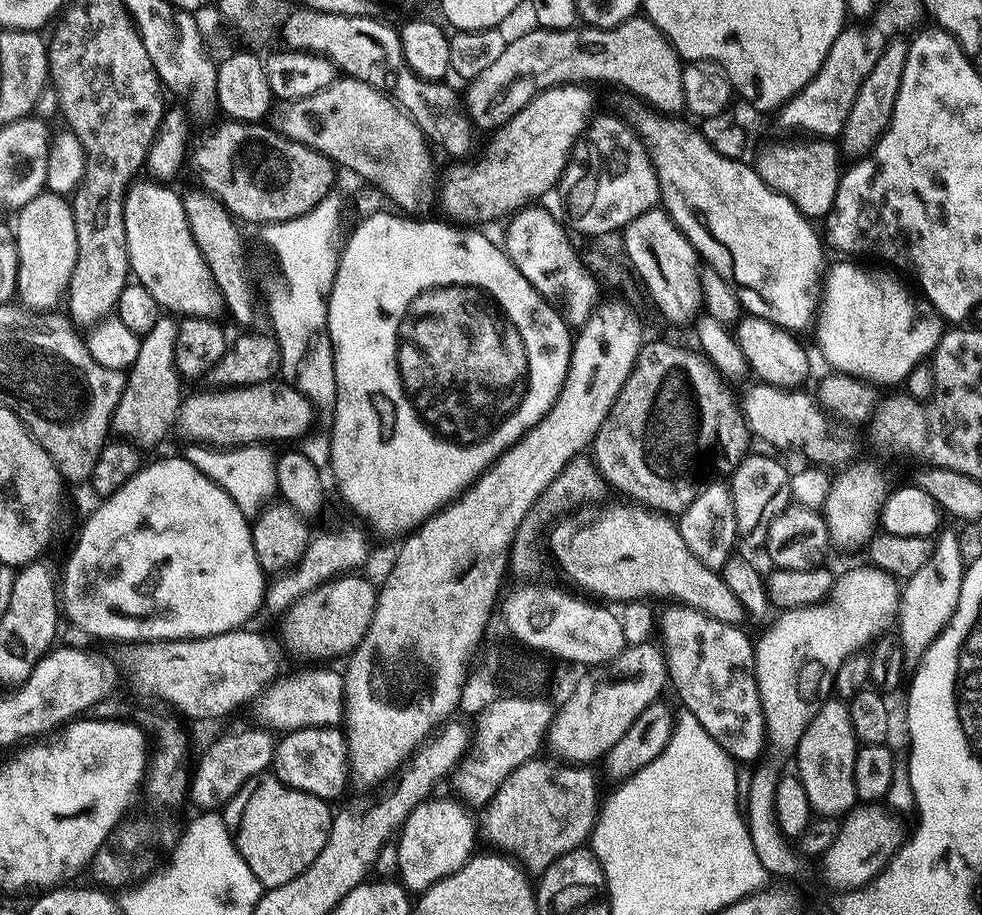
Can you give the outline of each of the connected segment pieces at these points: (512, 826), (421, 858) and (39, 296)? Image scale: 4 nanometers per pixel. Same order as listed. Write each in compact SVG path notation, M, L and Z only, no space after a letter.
M540 759L527 760L525 764L518 766L518 770L510 773L482 812L483 839L485 836L496 847L493 849L497 853L514 860L528 874L544 872L558 858L562 858L562 854L581 847L591 837L592 825L596 823L598 815L598 799L596 800L596 788L592 785L591 767L547 764Z
M425 800L412 810L399 829L400 845L396 848L396 864L400 867L398 880L409 893L425 892L442 878L457 872L473 855L476 836L478 840L477 821L476 824L472 821L473 813L463 803L452 800Z
M47 190L40 192L16 213L14 235L20 269L16 272L18 300L33 310L52 310L61 303L76 265L78 242L74 231L72 205L65 197Z

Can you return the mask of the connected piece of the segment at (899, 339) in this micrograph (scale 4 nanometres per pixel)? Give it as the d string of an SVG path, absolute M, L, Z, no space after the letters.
M859 263L836 264L828 273L823 273L824 289L818 292L818 311L814 316L816 344L829 364L829 369L873 385L903 385L917 363L931 357L936 351L941 336L946 331L946 321L927 300L920 298L915 304L912 296L892 276L884 272L871 272L859 268Z

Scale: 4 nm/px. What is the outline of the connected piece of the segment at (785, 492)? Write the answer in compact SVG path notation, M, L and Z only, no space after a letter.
M749 454L731 473L730 491L732 494L731 515L736 515L736 532L749 544L756 548L767 545L768 531L778 514L789 507L792 500L791 482L793 477L772 456L755 456Z

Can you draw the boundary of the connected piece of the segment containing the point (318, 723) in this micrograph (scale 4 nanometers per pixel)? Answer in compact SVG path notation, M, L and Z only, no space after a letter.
M304 668L289 676L280 674L256 696L254 706L261 720L257 721L280 734L296 728L336 726L344 715L344 677L332 668Z

